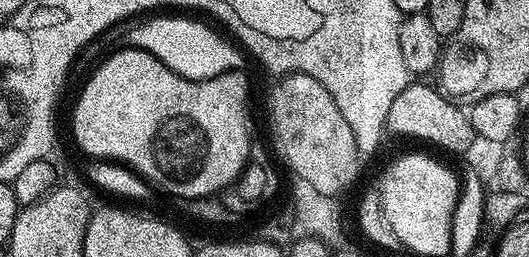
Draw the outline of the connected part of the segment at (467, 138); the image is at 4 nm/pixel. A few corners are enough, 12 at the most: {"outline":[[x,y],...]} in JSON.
{"outline":[[428,82],[390,106],[389,133],[467,153],[472,121]]}

